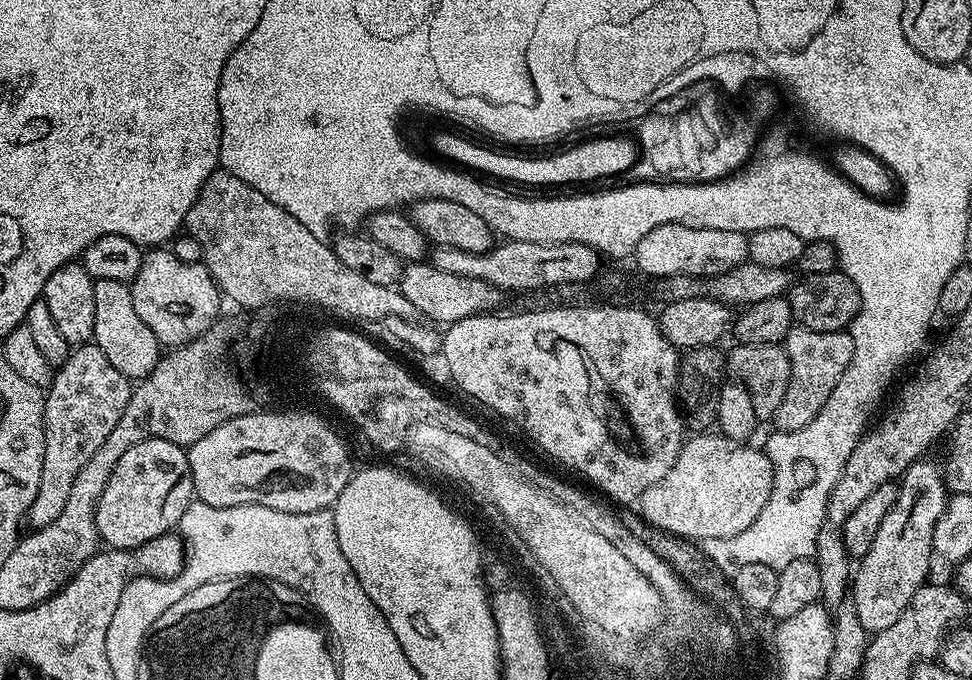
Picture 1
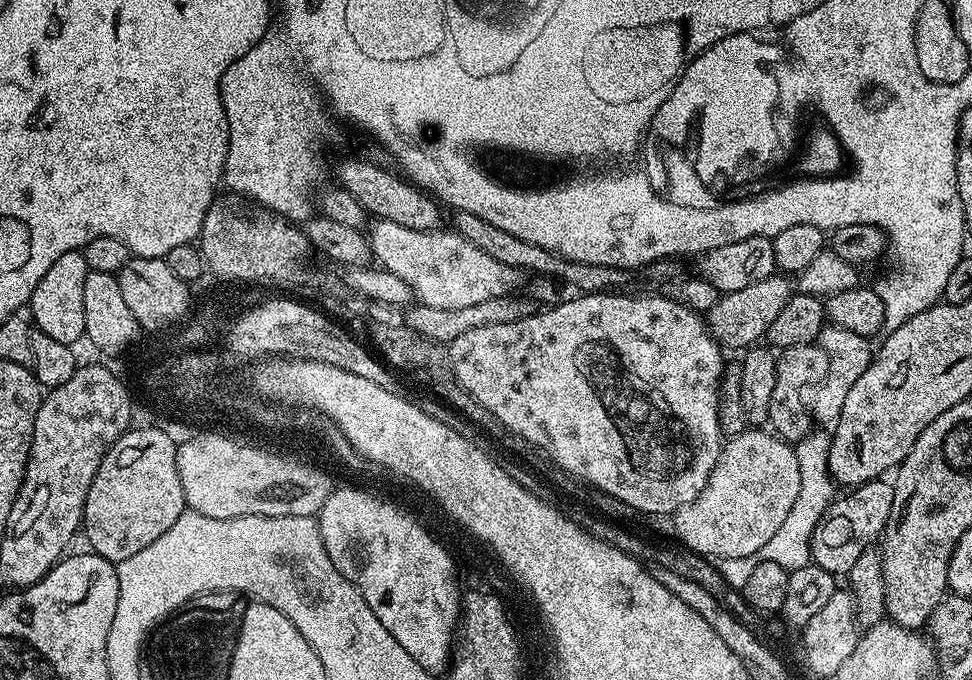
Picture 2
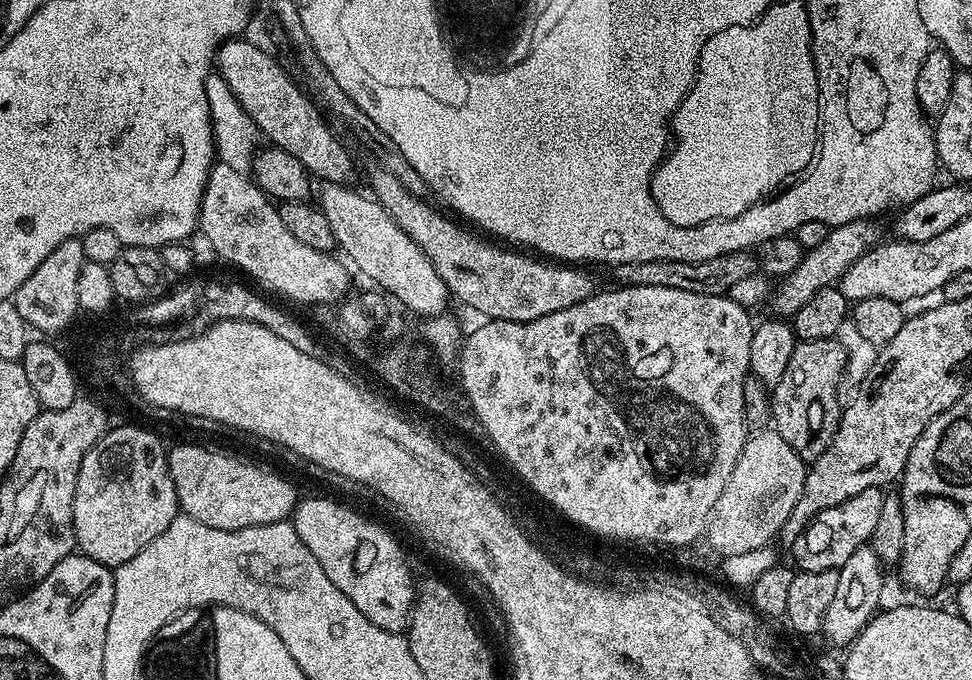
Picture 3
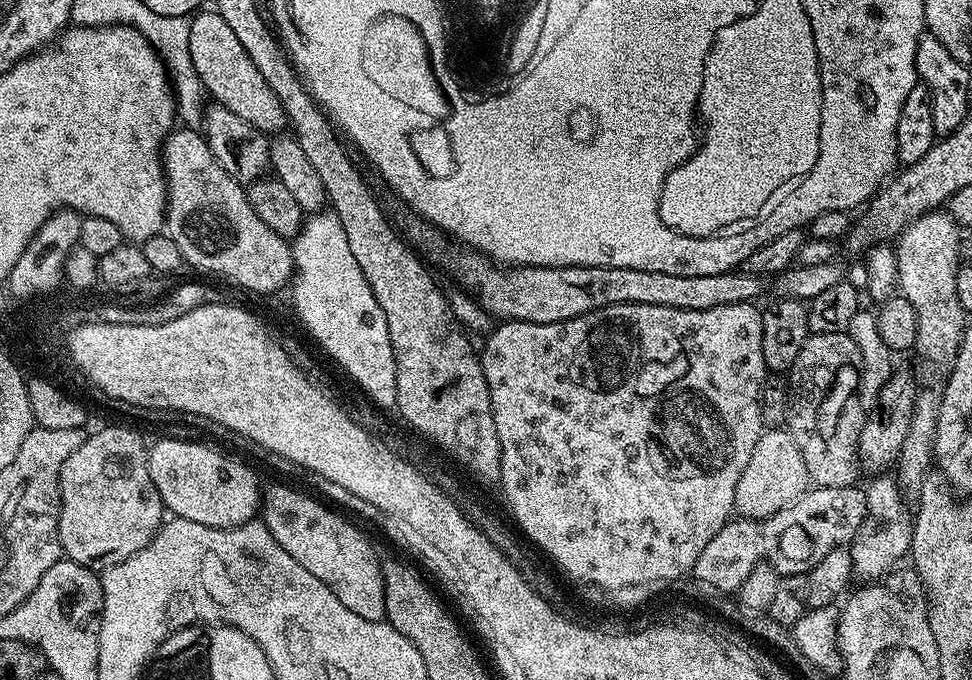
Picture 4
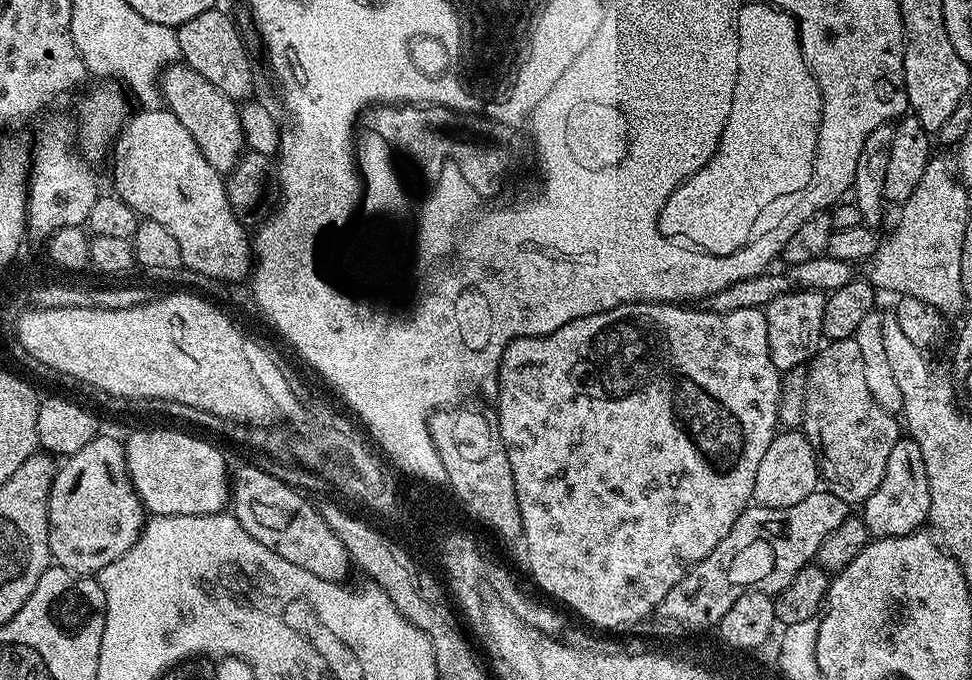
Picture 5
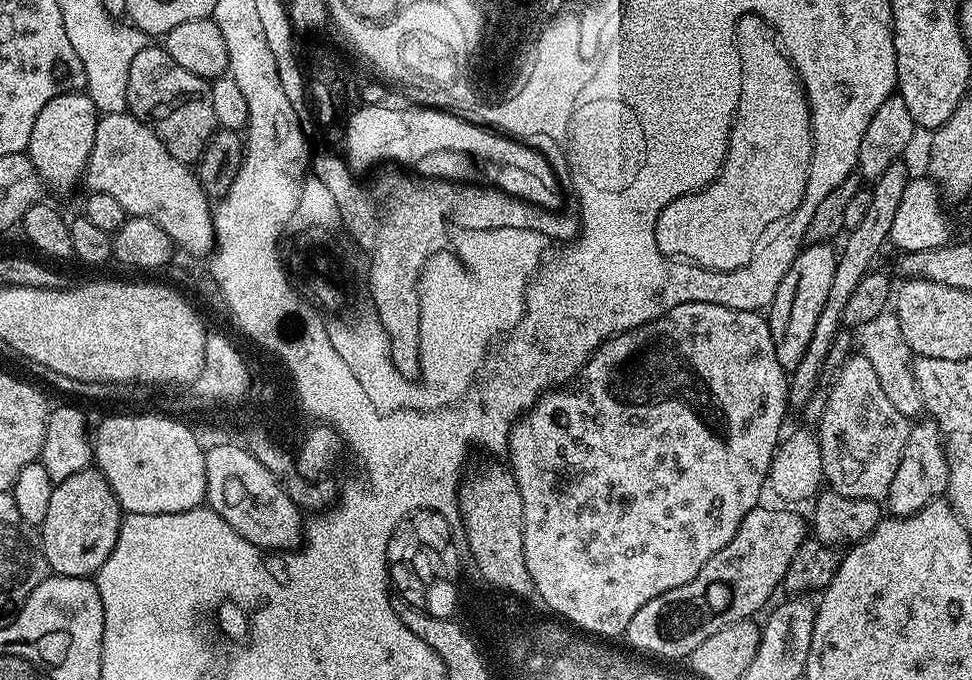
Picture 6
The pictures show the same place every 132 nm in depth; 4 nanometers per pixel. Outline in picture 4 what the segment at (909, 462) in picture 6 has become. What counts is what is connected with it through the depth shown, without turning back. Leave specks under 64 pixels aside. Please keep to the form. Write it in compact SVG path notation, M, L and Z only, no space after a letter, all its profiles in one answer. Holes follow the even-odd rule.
M880 474L875 477L872 485L867 485L864 497L866 498L866 518L862 526L858 526L858 534L854 534L850 545L852 550L852 574L857 581L871 582L887 576L901 563L900 559L907 557L912 550L912 526L913 517L904 513L905 497L902 495L900 483L895 475Z

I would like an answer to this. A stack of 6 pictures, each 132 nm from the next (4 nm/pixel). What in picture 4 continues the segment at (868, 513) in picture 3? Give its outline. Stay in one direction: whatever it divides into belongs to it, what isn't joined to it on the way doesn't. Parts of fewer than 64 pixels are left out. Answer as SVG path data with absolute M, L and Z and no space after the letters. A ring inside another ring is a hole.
M860 486L850 488L818 488L798 497L787 508L778 510L764 520L751 525L752 533L748 544L756 558L771 563L772 568L781 576L799 576L811 572L812 568L830 550L851 545L858 526L866 518L865 489Z

